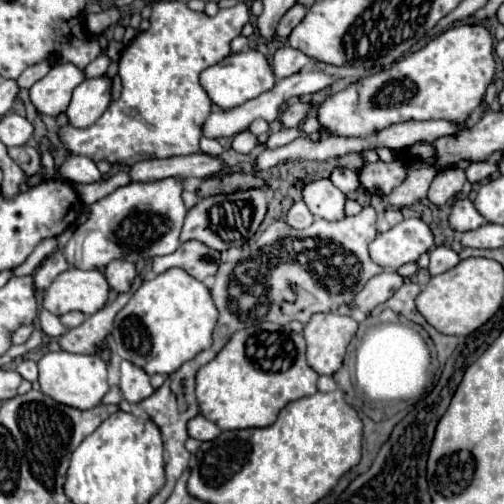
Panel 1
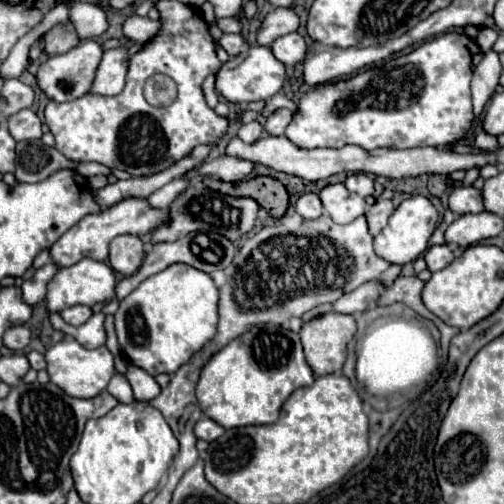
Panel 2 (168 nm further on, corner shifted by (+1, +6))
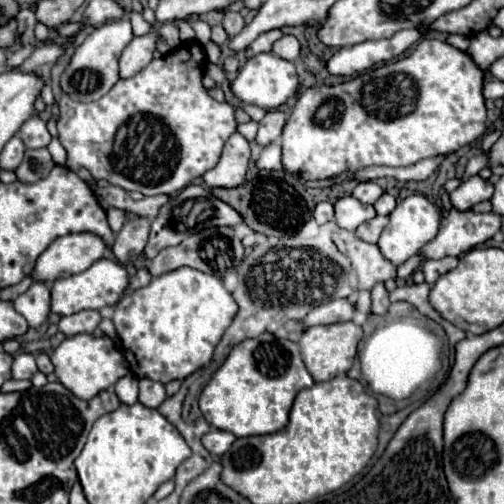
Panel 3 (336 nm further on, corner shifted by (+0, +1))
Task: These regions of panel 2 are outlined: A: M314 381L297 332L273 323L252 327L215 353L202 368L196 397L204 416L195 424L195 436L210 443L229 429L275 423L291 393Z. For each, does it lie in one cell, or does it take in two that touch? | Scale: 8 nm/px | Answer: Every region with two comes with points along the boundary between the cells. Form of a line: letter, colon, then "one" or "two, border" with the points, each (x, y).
A: two, border (204, 416), (212, 418), (225, 430)

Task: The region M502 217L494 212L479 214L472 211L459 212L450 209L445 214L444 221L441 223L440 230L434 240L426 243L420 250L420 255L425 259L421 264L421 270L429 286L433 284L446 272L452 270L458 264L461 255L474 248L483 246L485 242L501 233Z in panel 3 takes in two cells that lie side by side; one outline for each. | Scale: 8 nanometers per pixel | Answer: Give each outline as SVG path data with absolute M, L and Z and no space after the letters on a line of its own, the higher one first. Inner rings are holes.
M450 209L445 214L434 240L420 250L424 259L438 260L445 256L461 257L501 233L502 217L494 212L479 214Z
M445 256L438 260L425 259L421 264L421 270L429 286L433 284L446 272L452 270L458 264L459 257Z

